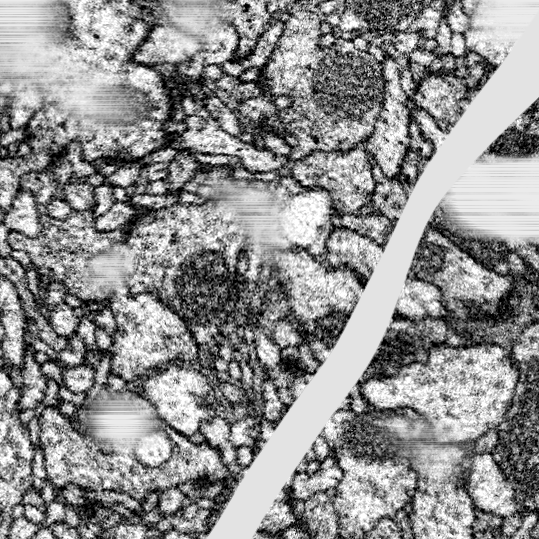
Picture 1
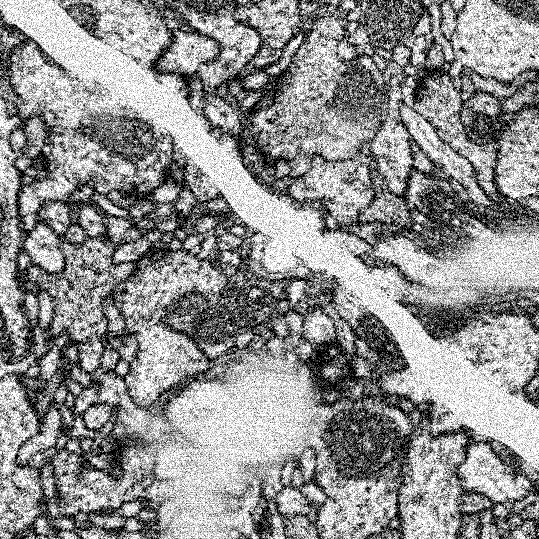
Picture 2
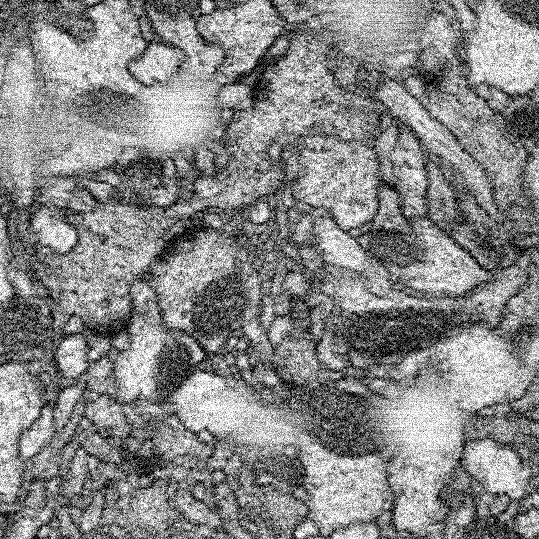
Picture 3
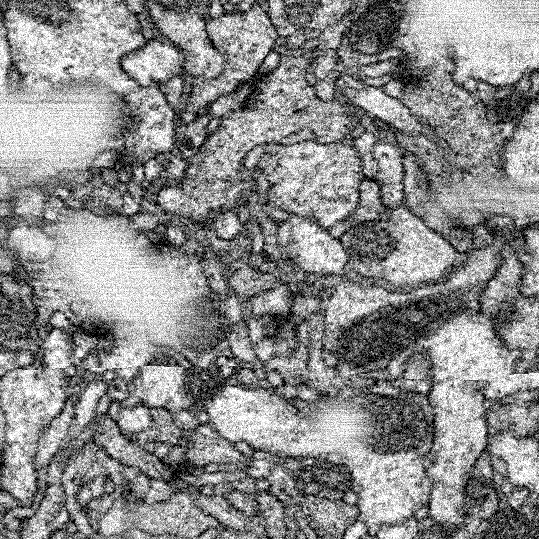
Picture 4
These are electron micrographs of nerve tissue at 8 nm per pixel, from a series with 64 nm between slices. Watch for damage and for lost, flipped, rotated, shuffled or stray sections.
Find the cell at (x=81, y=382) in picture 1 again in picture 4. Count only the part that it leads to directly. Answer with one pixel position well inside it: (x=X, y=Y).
(x=130, y=420)

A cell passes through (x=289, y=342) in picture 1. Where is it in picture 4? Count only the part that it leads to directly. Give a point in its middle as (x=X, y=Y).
(x=264, y=349)

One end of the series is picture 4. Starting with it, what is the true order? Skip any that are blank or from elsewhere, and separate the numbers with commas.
4, 3, 2, 1

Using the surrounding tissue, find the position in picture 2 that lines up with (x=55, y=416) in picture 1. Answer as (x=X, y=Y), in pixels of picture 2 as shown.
(x=68, y=452)

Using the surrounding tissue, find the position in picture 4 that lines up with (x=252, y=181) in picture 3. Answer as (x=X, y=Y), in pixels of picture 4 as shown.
(x=220, y=194)

